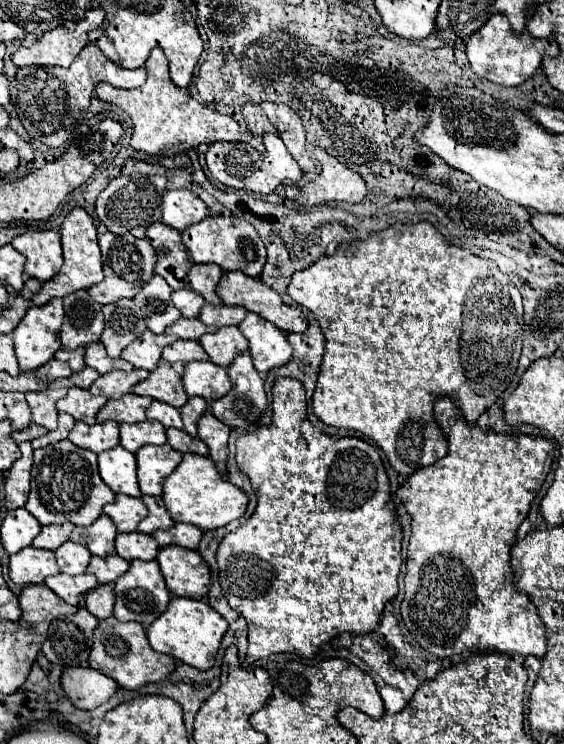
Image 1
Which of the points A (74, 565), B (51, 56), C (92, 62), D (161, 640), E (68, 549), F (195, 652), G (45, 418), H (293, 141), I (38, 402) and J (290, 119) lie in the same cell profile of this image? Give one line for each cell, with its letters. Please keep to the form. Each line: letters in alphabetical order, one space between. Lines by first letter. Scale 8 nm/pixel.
A E
B
C
D F
G I
H J

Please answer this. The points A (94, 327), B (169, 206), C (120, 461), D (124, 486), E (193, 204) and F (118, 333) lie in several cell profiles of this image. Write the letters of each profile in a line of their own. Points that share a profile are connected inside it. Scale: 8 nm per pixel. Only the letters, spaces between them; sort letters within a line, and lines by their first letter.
A
B E
C D
F

